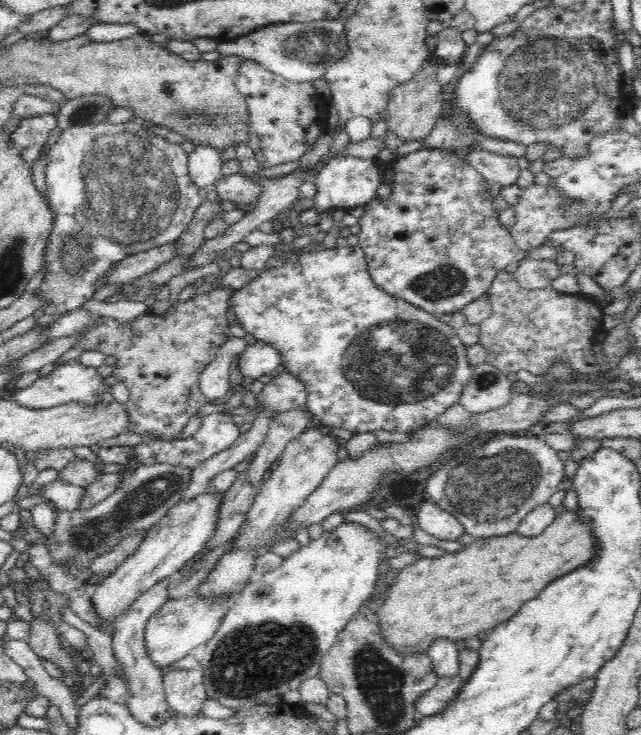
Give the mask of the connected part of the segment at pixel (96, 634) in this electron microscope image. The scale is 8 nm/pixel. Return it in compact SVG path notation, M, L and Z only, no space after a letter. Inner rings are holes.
M67 607L64 611L60 612L60 617L70 624L82 630L87 640L87 652L88 658L94 664L98 673L104 673L104 675L116 675L119 668L116 656L112 646L112 635L104 633L104 631L92 627L90 623L84 622L71 607Z

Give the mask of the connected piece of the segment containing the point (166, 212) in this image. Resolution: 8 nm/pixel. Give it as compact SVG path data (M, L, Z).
M127 122L125 124L88 124L86 126L76 126L62 130L56 142L49 150L49 161L46 164L46 189L47 197L53 206L55 215L54 226L49 236L49 242L44 252L44 262L47 262L47 276L41 282L38 291L40 297L44 299L42 306L44 314L66 314L68 311L80 309L81 305L89 299L92 299L96 289L105 285L103 276L120 260L129 256L129 252L133 250L136 253L146 252L151 248L162 246L166 243L175 242L175 240L189 227L195 210L202 204L200 198L200 188L192 183L188 172L188 157L180 144L172 143L168 139L159 135L154 135L147 131L144 126Z

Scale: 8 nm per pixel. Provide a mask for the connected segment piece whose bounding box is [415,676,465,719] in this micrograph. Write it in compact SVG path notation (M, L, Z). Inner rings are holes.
M439 678L436 684L415 702L416 718L431 717L442 712L453 701L456 693L464 686L464 681L456 678Z

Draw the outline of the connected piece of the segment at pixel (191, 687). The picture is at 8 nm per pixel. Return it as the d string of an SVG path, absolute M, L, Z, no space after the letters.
M200 666L192 670L169 670L163 675L163 687L167 704L176 714L182 717L201 714L207 692Z

